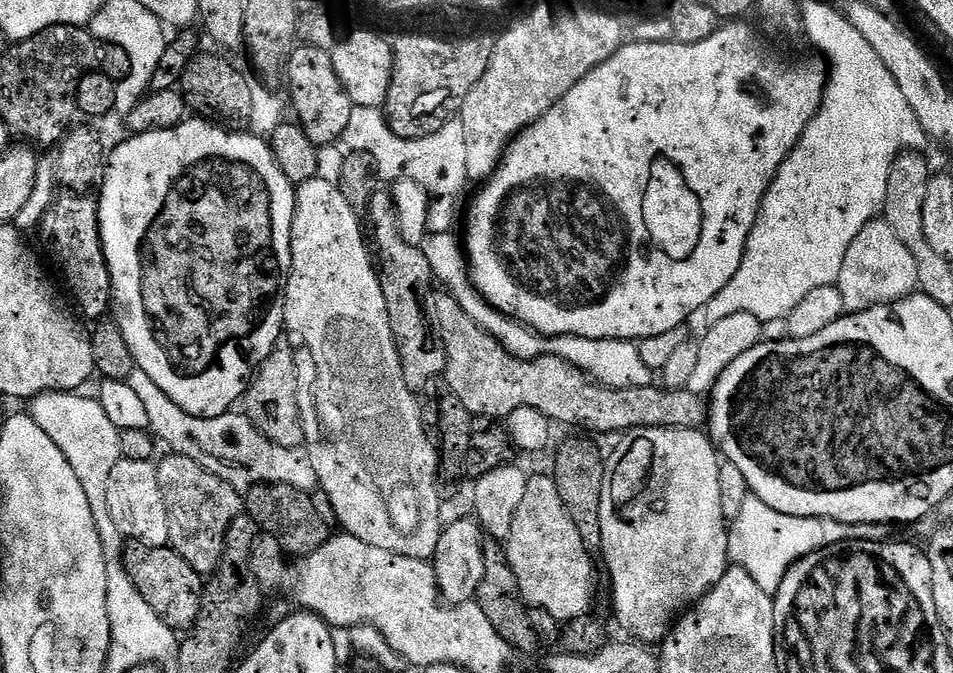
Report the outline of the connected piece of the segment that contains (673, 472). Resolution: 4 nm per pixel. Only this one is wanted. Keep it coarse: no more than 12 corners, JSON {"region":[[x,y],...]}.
{"region":[[633,428],[602,486],[616,620],[656,646],[730,567],[718,449]]}

